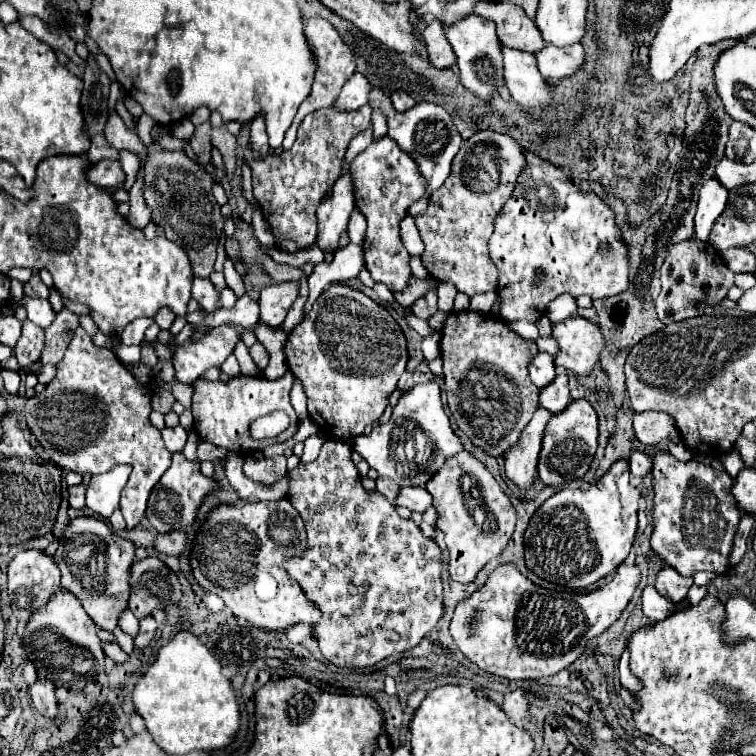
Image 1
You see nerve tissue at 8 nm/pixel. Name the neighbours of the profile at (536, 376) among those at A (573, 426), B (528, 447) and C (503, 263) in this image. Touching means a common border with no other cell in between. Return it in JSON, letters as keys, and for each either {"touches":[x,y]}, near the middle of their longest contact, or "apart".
{"A":"apart","B":"apart","C":"apart"}

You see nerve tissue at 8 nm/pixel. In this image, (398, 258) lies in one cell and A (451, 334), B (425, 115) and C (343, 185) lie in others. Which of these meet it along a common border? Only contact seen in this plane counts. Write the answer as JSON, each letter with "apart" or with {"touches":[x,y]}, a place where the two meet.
{"A":"apart","B":{"touches":[416,170]},"C":{"touches":[352,189]}}

